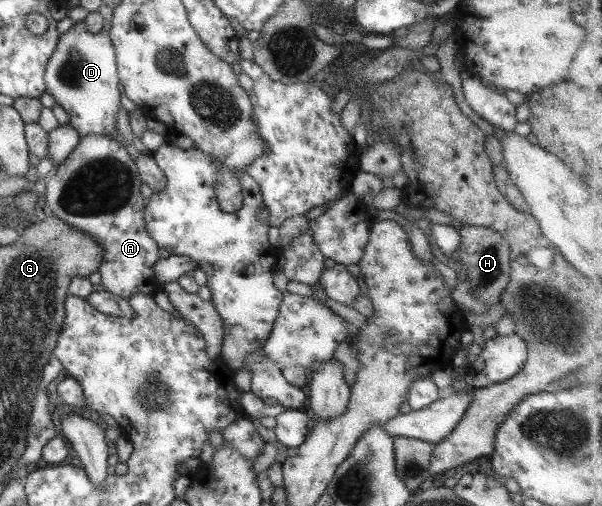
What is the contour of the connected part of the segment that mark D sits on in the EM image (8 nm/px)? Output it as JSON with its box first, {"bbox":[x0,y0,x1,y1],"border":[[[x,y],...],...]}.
{"bbox":[43,22,121,137],"border":[[[74,22],[66,33],[59,35],[56,48],[43,76],[45,93],[52,96],[66,115],[68,123],[80,136],[112,137],[120,108],[121,90],[115,65],[115,50],[106,31],[89,33],[84,22]]]}

